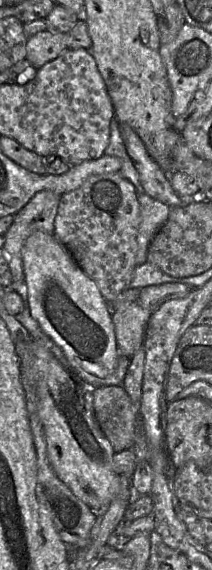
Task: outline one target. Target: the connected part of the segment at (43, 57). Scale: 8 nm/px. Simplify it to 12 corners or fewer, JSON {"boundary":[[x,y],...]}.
{"boundary":[[68,33],[28,37],[26,59],[40,68],[68,49]]}

